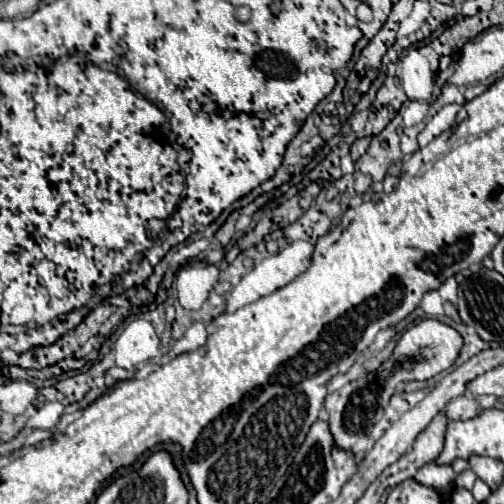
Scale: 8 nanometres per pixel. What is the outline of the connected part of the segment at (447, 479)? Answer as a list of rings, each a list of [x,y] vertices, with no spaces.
[[[436,463],[424,465],[422,469],[418,469],[414,479],[422,485],[432,487],[440,495],[450,495],[456,485],[456,473],[450,465],[436,465]]]

